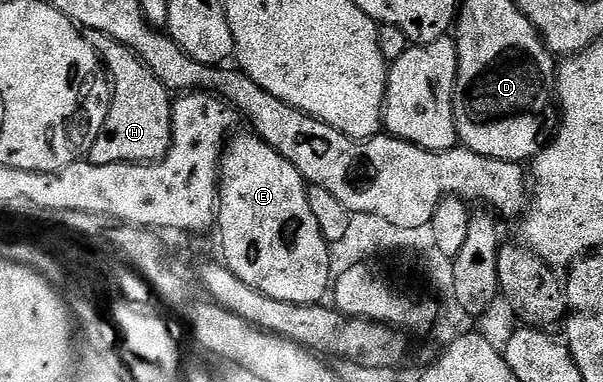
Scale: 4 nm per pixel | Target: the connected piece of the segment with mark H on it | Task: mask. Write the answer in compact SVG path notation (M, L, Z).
M88 30L86 40L105 67L109 79L107 119L99 134L94 135L89 161L100 166L110 162L157 162L171 146L172 95L153 76L153 72L128 48L105 32Z

